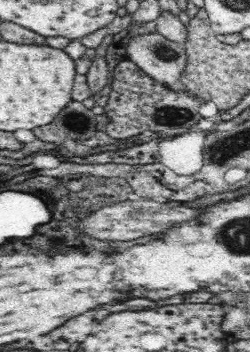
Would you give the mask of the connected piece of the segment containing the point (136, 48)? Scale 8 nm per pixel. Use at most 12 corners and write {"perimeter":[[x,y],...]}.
{"perimeter":[[155,30],[131,38],[127,56],[159,83],[183,89],[184,44]]}

